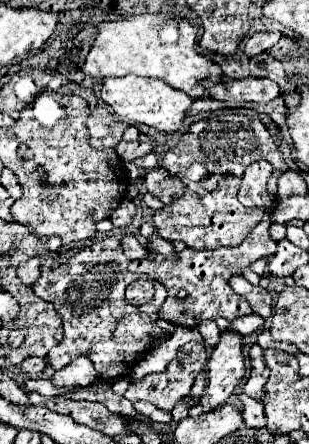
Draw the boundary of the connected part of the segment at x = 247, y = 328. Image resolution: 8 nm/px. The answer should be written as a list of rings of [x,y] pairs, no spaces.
[[[250,314],[250,316],[244,316],[244,324],[242,324],[242,334],[252,334],[254,330],[258,330],[260,326],[264,324],[264,320],[256,314]]]

